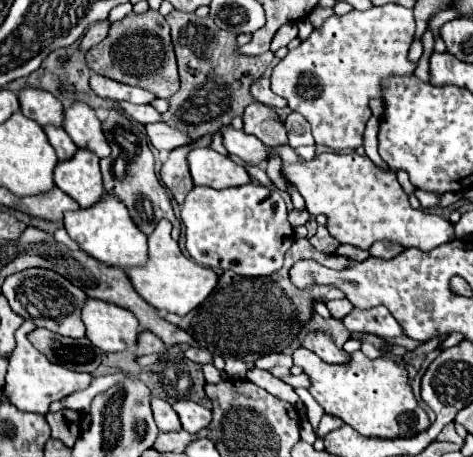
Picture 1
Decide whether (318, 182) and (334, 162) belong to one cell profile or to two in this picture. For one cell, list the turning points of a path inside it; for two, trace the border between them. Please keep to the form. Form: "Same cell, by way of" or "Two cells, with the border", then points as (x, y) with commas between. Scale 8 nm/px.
Same cell, by way of (327, 170)

